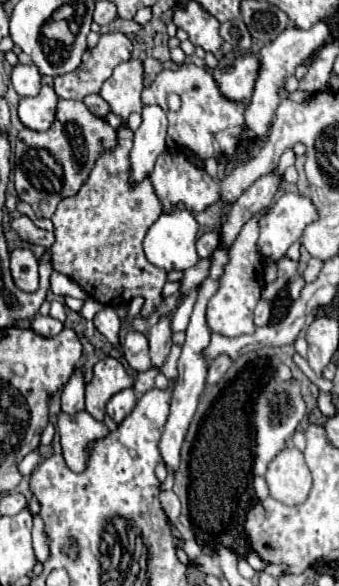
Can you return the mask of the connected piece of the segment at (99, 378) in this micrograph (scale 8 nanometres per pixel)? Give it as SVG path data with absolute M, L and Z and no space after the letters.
M105 357L97 361L93 379L85 383L85 411L93 419L103 421L109 397L125 387L133 387L133 379L127 375L125 367L117 359Z

